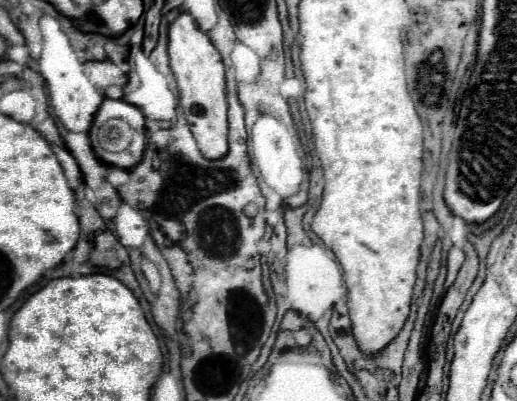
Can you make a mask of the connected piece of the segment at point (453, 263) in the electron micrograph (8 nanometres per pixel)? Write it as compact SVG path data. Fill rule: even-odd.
M451 249L448 253L448 276L446 276L446 288L456 280L456 274L460 270L460 266L464 263L464 253L456 252L455 249Z

